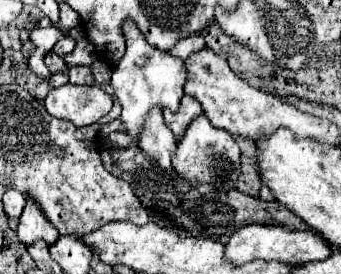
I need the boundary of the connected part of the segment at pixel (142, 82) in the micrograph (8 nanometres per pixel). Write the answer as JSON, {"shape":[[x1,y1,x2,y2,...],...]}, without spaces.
{"shape":[[125,19,123,35,125,35,127,51,113,69,111,85,115,89,115,97,119,99,119,103,123,107,119,119,127,127,127,133,133,139,137,139,139,131,143,127,145,115,149,113,151,107,161,107,161,109,167,107,171,111,179,109,179,101,183,97,183,83,187,81,187,71,185,71,183,59,175,59,169,51,159,51,159,49,151,47,131,19]]}

